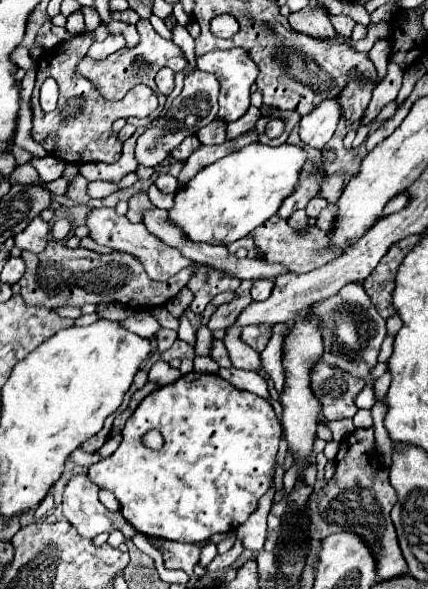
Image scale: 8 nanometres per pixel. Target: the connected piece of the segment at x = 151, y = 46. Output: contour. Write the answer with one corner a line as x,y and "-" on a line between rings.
138,20
138,34
140,34
140,42
136,48
122,48
116,54
108,56
106,60
92,60
92,58
82,58
76,66
76,74
88,78
90,82
94,82
100,90
100,94
108,100
122,100
126,96
126,92
136,86
136,84
146,84
154,90
154,76
160,68
168,66
174,72
184,72
190,74
194,72
194,68
190,68
188,60
184,58
182,50
172,42
172,40
164,40
152,26
148,20

